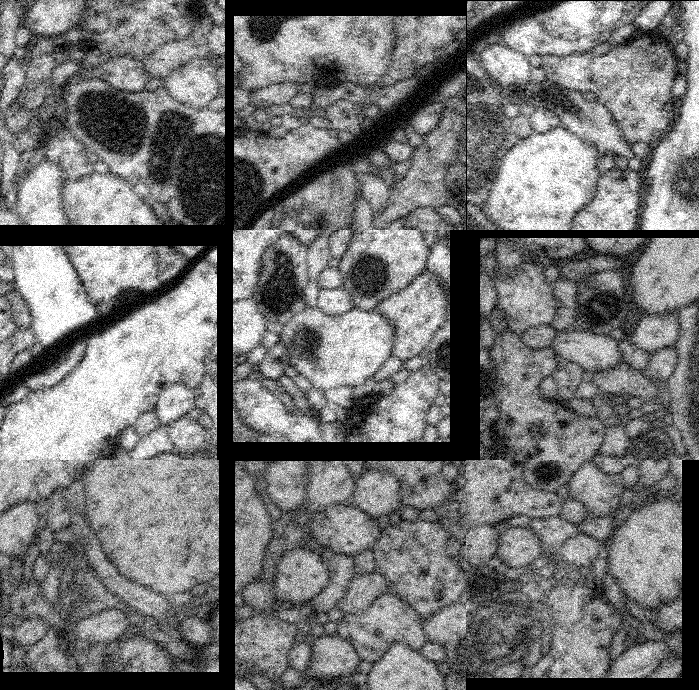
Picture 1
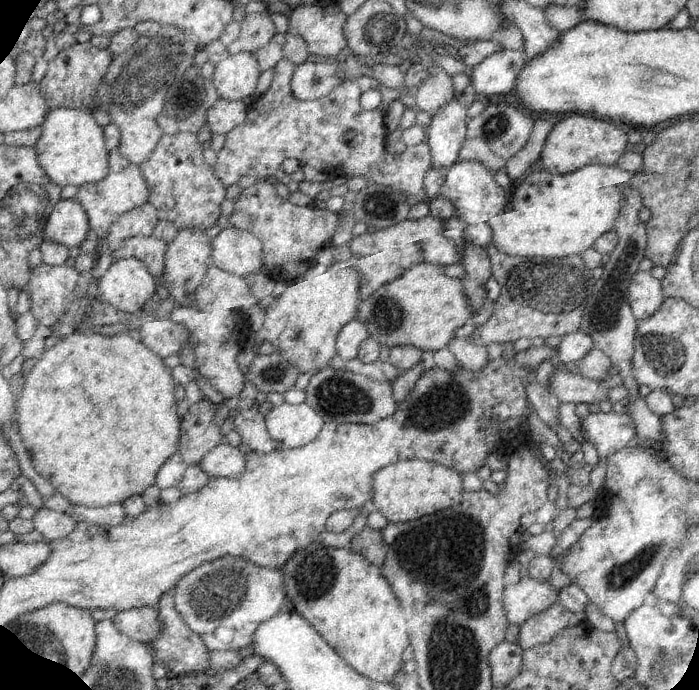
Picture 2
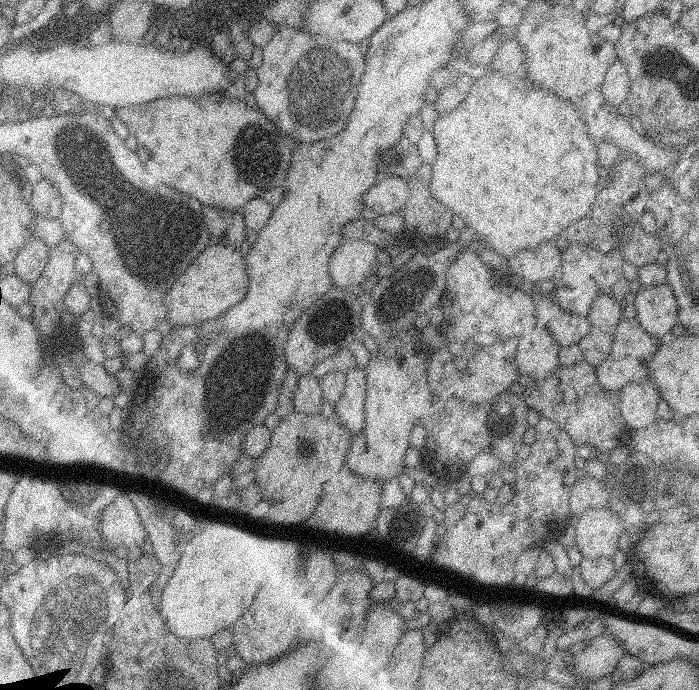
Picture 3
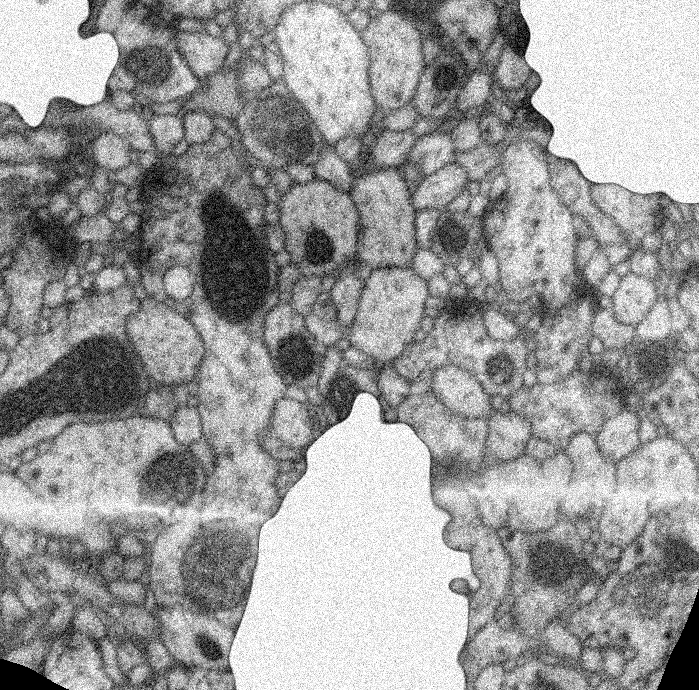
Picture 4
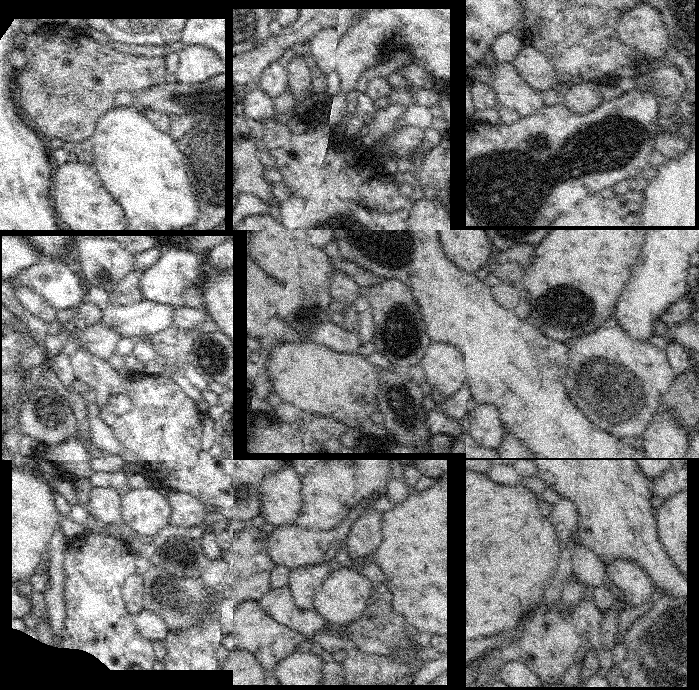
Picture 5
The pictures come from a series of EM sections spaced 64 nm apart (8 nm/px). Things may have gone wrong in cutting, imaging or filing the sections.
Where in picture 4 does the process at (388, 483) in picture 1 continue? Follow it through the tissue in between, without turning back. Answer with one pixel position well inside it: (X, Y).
(460, 390)

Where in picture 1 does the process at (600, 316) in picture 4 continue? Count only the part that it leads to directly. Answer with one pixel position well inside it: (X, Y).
(475, 545)

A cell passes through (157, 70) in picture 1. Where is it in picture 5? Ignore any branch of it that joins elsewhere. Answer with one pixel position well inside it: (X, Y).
(538, 71)

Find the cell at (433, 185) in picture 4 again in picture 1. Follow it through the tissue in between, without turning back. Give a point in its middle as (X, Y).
(595, 352)

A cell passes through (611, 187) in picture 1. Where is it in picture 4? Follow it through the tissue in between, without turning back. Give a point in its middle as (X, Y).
(397, 64)

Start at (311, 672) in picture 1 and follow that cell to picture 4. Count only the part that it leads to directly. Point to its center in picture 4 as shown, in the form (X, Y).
(623, 517)

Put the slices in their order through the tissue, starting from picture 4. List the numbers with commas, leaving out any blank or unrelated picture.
4, 3, 5, 2, 1

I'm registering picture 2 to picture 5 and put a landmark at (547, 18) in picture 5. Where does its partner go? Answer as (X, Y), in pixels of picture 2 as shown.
(591, 649)

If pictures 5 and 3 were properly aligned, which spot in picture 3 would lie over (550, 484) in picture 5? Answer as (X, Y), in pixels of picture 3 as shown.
(424, 104)

